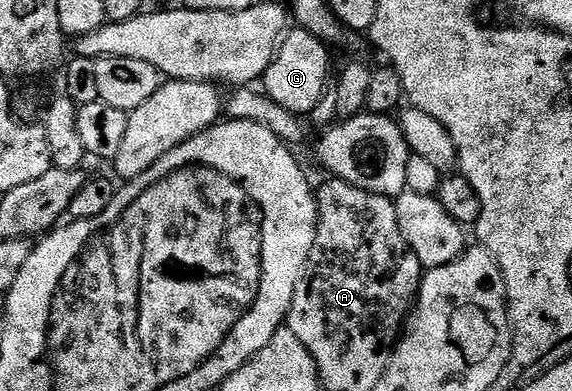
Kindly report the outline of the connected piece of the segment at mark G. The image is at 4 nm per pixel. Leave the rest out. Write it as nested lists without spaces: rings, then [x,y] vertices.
[[[291,28],[278,42],[278,51],[264,78],[264,92],[289,113],[308,115],[326,94],[330,77],[330,53],[326,42],[308,31]]]

